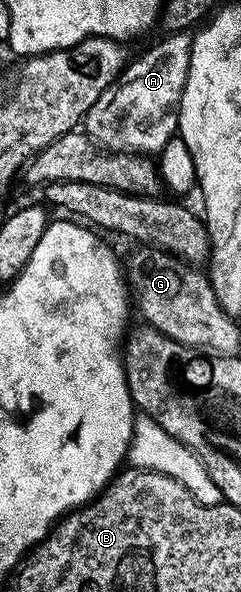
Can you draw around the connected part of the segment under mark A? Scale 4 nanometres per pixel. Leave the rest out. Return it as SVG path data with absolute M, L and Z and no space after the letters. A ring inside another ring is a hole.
M184 31L165 36L165 38L165 41L158 42L149 53L144 53L137 61L135 58L131 63L125 65L123 73L116 78L109 89L102 91L102 95L98 95L98 103L94 103L94 107L90 107L90 111L85 115L82 122L83 132L87 133L88 138L96 142L99 148L109 153L143 153L145 155L156 155L159 154L160 150L166 147L168 141L173 140L173 138L177 136L178 126L180 124L180 100L182 99L182 91L186 87L186 75L190 69L190 47L192 46L192 38ZM112 97L116 97L117 117L112 117Z

